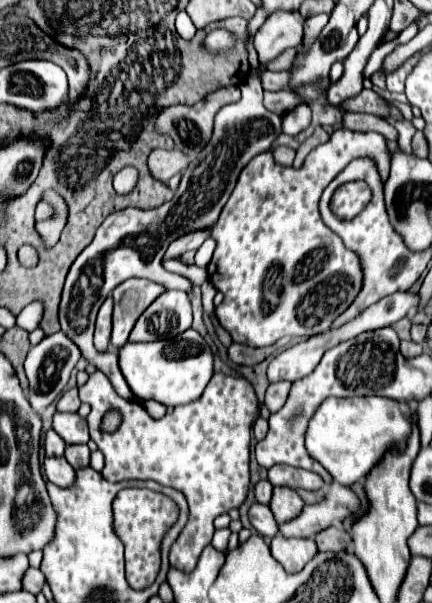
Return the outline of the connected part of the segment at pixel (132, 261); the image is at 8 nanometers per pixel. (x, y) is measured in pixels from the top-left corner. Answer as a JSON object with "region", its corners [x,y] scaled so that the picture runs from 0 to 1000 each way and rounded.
{"region":[[[583,123],[565,133],[556,149],[560,163],[551,169],[523,172],[514,182],[500,186],[495,222],[472,249],[454,259],[454,265],[435,272],[403,328],[356,348],[287,345],[255,355],[222,381],[218,398],[181,421],[157,448],[134,514],[144,551],[181,574],[190,594],[204,604],[222,607],[231,617],[241,617],[273,657],[292,663],[310,663],[310,653],[306,647],[296,647],[296,637],[287,633],[287,624],[269,607],[269,587],[227,584],[213,570],[227,511],[236,507],[245,491],[296,461],[343,461],[366,468],[370,411],[384,411],[417,388],[454,381],[454,375],[495,375],[532,318],[542,315],[556,282],[588,259],[625,249],[630,235],[653,219],[653,196],[616,182],[606,172],[602,129]]]}

